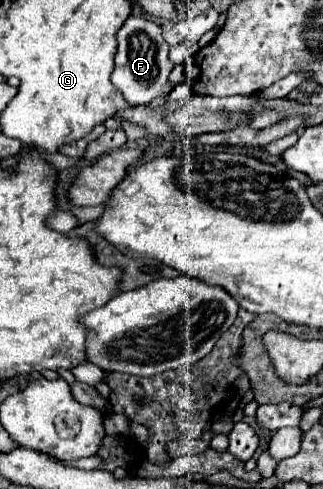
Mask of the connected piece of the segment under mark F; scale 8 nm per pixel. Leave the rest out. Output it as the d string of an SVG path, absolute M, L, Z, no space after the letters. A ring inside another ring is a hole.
M130 16L118 30L118 52L116 52L116 70L112 72L112 82L118 90L122 90L124 98L130 104L146 104L158 96L168 100L186 100L192 92L184 92L184 88L174 88L168 84L168 76L174 68L174 62L168 58L168 44L162 42L162 26L144 18ZM132 36L140 36L140 42L130 42Z

